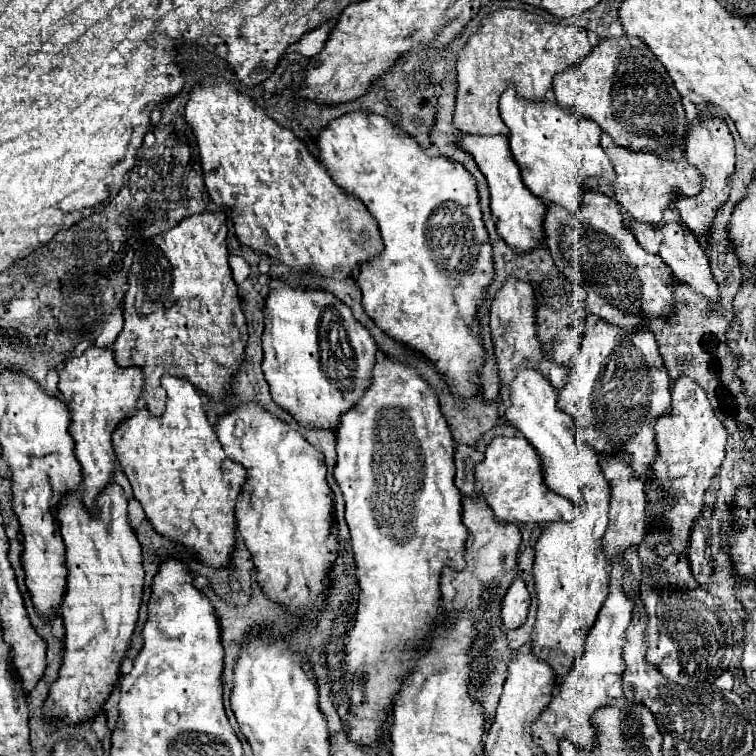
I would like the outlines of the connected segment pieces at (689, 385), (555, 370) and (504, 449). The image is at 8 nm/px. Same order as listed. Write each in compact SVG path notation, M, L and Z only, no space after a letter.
M688 376L672 382L672 410L670 416L664 414L656 422L656 444L658 460L650 468L652 480L646 480L644 486L646 524L648 514L654 512L658 516L658 524L664 522L666 528L670 528L670 540L654 548L658 556L684 554L690 532L704 508L704 492L708 490L710 480L718 474L726 454L726 428L714 416L706 392L702 392L702 388Z
M550 364L550 368L548 368L548 380L554 384L554 386L560 386L562 382L564 382L564 378L566 378L566 374L568 374L568 368L566 366L560 366L560 364Z
M524 436L494 438L484 452L484 462L476 466L476 482L480 484L482 496L486 498L488 506L494 510L494 516L500 522L542 524L556 520L574 520L574 504L568 498L550 492L550 488L544 482L538 452L534 450L534 446L530 446L530 442Z

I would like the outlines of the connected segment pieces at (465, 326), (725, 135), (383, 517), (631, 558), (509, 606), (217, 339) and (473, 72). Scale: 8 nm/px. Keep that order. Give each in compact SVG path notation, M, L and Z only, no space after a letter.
M350 112L332 120L320 132L318 148L320 162L332 180L342 192L356 196L368 208L384 240L384 252L376 260L362 264L356 280L362 290L364 312L384 334L432 362L454 396L478 396L482 390L480 368L486 362L478 312L494 278L494 260L474 176L464 166L454 170L454 162L444 156L426 154L414 138L372 112Z
M698 118L698 120L700 122L696 126L688 124L686 160L706 176L706 184L696 198L678 200L676 210L680 212L682 224L700 242L706 242L710 238L710 230L712 230L712 222L716 218L716 212L730 198L730 180L734 174L734 140L732 140L732 134L730 134L730 130L722 118Z
M378 358L374 366L374 378L362 400L342 416L342 422L336 430L336 450L338 450L338 464L334 468L334 478L344 494L346 500L346 522L350 528L350 542L352 542L352 552L356 560L356 580L360 586L358 594L358 612L352 630L348 632L348 642L346 642L346 672L354 676L354 684L350 684L350 740L356 744L374 744L378 740L378 728L382 728L382 720L392 714L394 700L398 692L402 690L402 684L406 676L410 676L410 668L414 668L414 652L408 652L410 644L418 640L418 636L428 636L434 630L434 624L438 622L438 610L440 610L440 576L442 568L454 568L462 570L464 560L462 560L462 544L466 542L466 526L462 524L462 494L454 486L454 438L448 430L448 424L440 412L436 392L416 374L414 368L406 368L400 362L394 362L392 358Z
M629 548L624 555L624 562L631 574L635 574L640 570L639 556L636 548Z
M516 578L508 588L502 602L502 620L508 630L520 628L526 622L526 614L530 608L530 594L522 578Z
M224 212L194 214L182 220L176 228L154 236L148 250L138 250L138 254L134 254L128 292L124 296L124 330L116 338L112 352L116 364L142 368L144 398L152 416L162 416L164 412L164 388L160 386L164 374L188 380L202 394L222 400L230 392L232 376L244 360L248 330L238 298L238 286L228 266L226 234Z
M502 10L494 12L492 16L482 20L482 26L478 32L468 40L464 50L458 54L458 94L456 94L456 112L454 112L454 128L462 134L478 134L478 136L496 136L504 134L508 136L508 128L500 118L498 112L498 98L502 92L514 84L516 94L526 100L542 102L546 100L546 92L552 88L552 78L566 70L568 66L578 64L582 58L586 58L592 52L592 46L588 42L588 32L578 30L576 26L568 24L550 24L544 22L538 14L530 14L524 10Z

